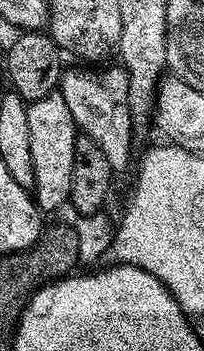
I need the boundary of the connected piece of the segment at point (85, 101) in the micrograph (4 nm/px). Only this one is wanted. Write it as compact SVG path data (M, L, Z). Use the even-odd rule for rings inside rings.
M121 66L102 68L99 72L89 72L89 67L67 67L62 74L60 91L64 102L68 102L68 110L72 110L72 118L81 135L92 138L108 154L108 162L115 173L122 174L126 163L130 160L130 143L134 140L136 126L128 110L128 82L130 77Z

